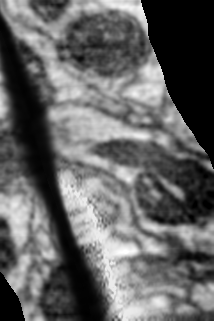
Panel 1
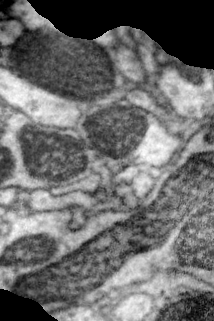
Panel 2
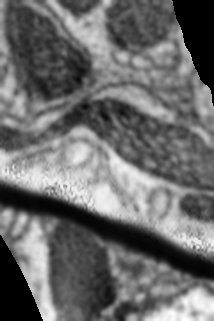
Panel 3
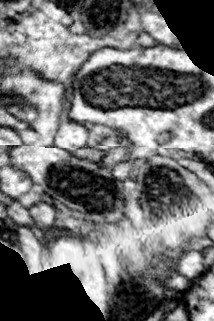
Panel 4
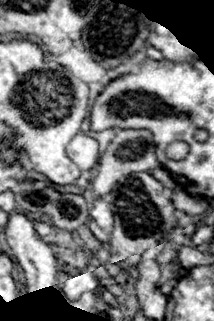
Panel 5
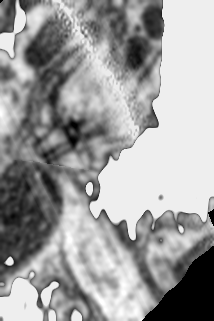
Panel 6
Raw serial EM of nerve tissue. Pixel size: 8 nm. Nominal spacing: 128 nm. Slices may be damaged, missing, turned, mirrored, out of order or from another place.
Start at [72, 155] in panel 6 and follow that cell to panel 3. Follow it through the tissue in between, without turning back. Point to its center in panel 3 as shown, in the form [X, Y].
[78, 151]

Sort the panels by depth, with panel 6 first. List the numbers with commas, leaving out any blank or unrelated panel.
6, 1, 2, 3, 4, 5

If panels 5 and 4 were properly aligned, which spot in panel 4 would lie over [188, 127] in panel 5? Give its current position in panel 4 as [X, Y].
[180, 104]

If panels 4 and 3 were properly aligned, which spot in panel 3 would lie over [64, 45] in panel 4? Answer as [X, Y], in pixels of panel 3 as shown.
[108, 70]

